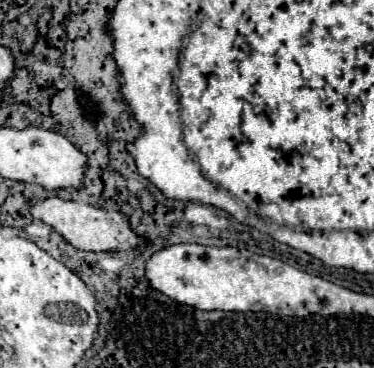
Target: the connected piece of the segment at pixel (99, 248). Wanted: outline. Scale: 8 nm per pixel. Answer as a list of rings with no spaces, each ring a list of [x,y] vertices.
[[[59,196],[51,198],[33,198],[29,202],[29,212],[33,218],[49,224],[55,228],[71,246],[81,250],[93,250],[93,252],[113,252],[119,248],[119,244],[129,242],[131,246],[141,246],[143,238],[139,238],[131,226],[127,224],[125,214],[121,212],[109,212],[103,208],[95,208],[91,204],[81,204],[75,200],[63,200]]]

